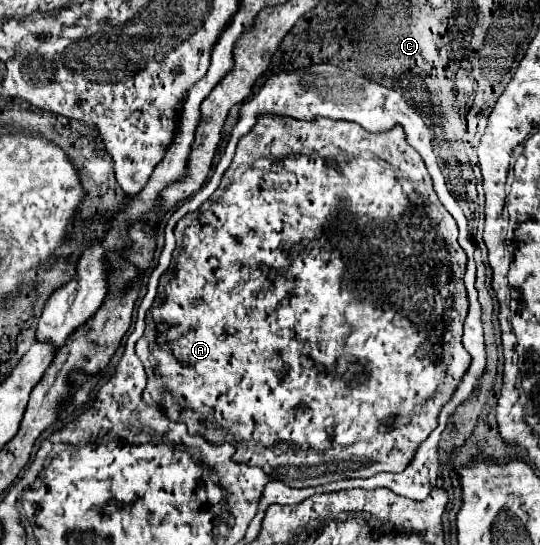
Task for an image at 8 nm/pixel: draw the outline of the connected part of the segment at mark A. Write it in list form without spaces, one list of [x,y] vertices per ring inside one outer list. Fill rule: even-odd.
[[[261,115],[253,129],[237,143],[237,153],[225,171],[221,189],[217,189],[197,213],[189,213],[189,225],[183,231],[181,247],[175,251],[173,263],[161,281],[163,295],[157,293],[157,301],[153,303],[155,309],[149,309],[145,319],[147,327],[139,341],[139,353],[145,351],[141,361],[147,373],[143,401],[159,405],[171,421],[181,421],[181,411],[189,411],[189,433],[199,433],[213,445],[223,441],[231,443],[235,447],[233,461],[243,461],[243,451],[239,447],[251,451],[253,445],[265,445],[265,449],[269,449],[269,445],[273,445],[273,449],[277,449],[277,445],[289,445],[293,453],[329,453],[329,449],[345,449],[345,445],[353,445],[353,441],[389,437],[393,429],[431,433],[437,427],[437,413],[441,413],[445,401],[453,397],[453,389],[457,389],[471,365],[471,357],[461,343],[469,299],[463,285],[465,265],[461,265],[461,257],[453,253],[453,245],[459,243],[453,241],[453,229],[441,229],[445,217],[441,217],[441,209],[437,209],[433,183],[421,155],[407,143],[401,153],[381,153],[381,157],[377,157],[377,153],[369,149],[369,141],[377,141],[377,135],[381,137],[381,133],[369,133],[367,129],[361,129],[361,125],[353,125],[353,121],[333,121],[325,117],[317,117],[317,121],[293,121],[293,117]],[[285,147],[291,149],[291,153],[285,153]],[[241,165],[253,165],[253,169],[237,173]],[[417,189],[425,189],[425,193],[417,197]],[[429,217],[433,217],[437,229],[417,237],[417,229],[429,225]],[[383,285],[399,287],[385,287],[387,297],[383,301]],[[409,305],[425,305],[425,309],[417,311],[429,313],[413,319],[409,317]]]

